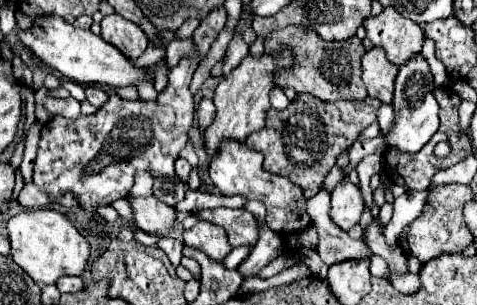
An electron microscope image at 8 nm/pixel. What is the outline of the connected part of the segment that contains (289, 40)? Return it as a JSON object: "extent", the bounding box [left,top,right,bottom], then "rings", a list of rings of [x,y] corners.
{"extent":[265,26,367,102],"rings":[[[287,26],[265,38],[265,46],[293,46],[295,68],[277,72],[277,84],[281,88],[291,86],[297,92],[311,94],[323,102],[335,100],[365,100],[367,90],[361,80],[361,56],[365,54],[363,42],[353,36],[343,42],[325,42],[307,26]]]}

